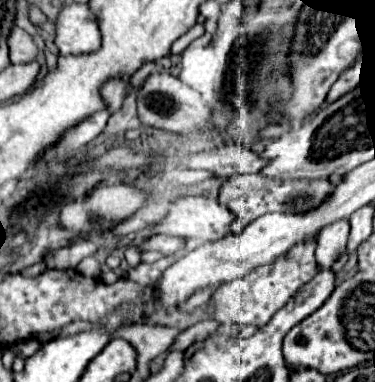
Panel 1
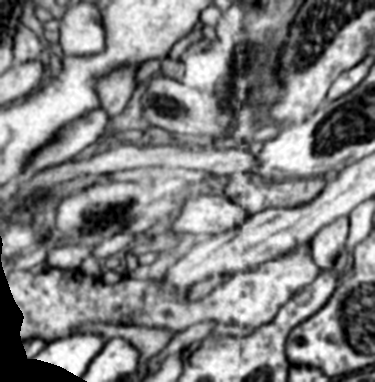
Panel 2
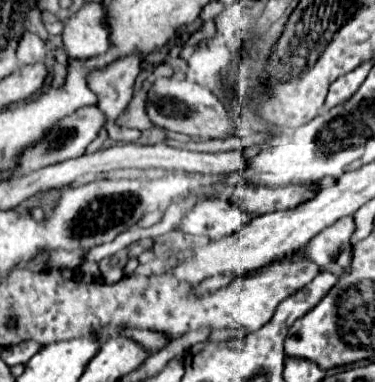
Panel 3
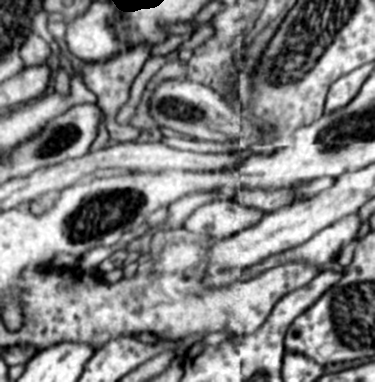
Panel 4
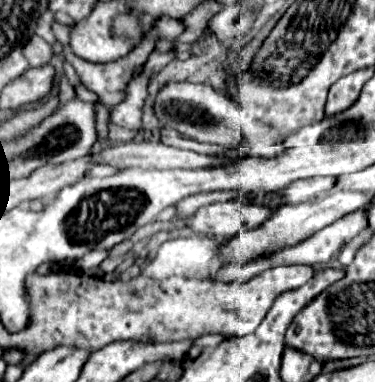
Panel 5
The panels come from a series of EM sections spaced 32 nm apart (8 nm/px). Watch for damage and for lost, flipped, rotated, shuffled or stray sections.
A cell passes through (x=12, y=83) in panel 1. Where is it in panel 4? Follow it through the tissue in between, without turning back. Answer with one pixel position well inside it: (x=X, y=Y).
(x=32, y=84)

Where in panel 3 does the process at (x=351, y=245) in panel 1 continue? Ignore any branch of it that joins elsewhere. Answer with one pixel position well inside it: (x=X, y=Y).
(x=364, y=218)

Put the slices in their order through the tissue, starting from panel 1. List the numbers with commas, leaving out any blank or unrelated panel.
1, 2, 3, 4, 5

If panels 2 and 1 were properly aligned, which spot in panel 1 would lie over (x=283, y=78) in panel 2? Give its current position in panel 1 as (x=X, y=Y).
(x=283, y=77)

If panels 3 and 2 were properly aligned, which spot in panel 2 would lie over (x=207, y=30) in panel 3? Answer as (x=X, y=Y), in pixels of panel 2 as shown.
(x=206, y=35)

